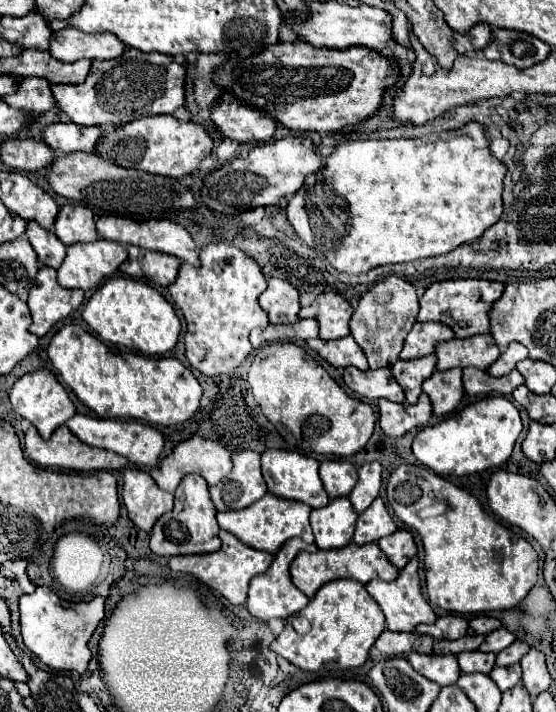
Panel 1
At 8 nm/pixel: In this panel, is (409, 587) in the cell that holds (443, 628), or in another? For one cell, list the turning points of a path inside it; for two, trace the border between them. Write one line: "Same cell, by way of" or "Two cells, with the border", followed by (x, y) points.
Two cells, with the border (415, 630), (415, 628), (419, 624), (435, 623), (437, 621), (437, 618)

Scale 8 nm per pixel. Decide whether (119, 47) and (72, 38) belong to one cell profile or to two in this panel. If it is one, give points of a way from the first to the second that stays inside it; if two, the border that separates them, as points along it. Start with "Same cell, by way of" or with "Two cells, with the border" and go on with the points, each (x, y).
Same cell, by way of (106, 53)

